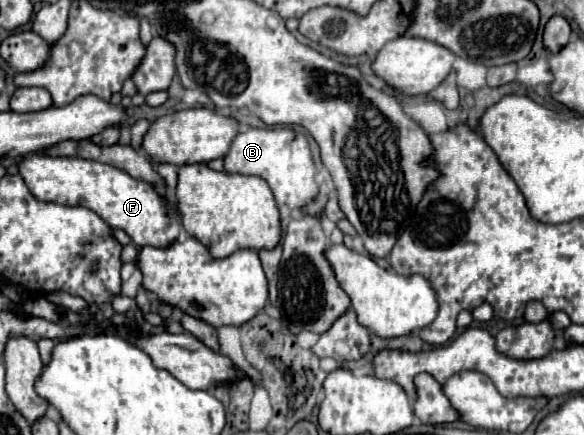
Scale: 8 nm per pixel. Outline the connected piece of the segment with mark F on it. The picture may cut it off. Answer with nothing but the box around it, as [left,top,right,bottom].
[18,153,182,249]

